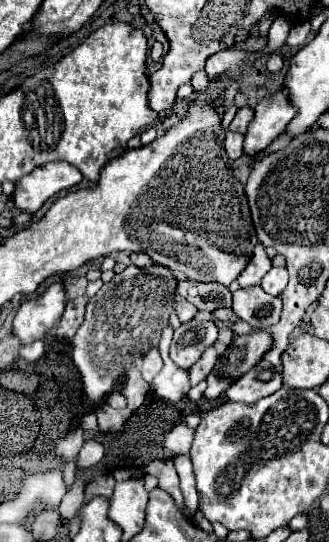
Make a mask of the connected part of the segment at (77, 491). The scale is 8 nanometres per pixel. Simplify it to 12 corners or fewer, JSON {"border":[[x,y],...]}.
{"border":[[78,478],[58,511],[71,520],[84,501],[85,482]]}

